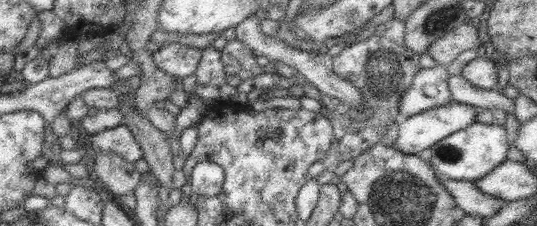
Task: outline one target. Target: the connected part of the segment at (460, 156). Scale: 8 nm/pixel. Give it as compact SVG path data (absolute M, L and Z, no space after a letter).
M474 121L470 126L457 130L434 144L430 148L429 164L434 168L435 174L442 178L475 182L507 160L509 139L503 126Z

